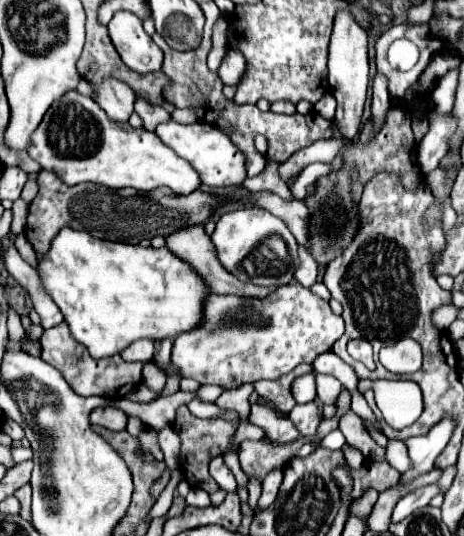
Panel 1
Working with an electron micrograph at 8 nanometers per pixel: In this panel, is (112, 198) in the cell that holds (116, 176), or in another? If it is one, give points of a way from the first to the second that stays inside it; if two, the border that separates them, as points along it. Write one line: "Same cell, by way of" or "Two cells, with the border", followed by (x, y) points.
Two cells, with the border (61, 178), (70, 186), (91, 182), (113, 189), (133, 188), (134, 190), (149, 192), (164, 187), (169, 190)

